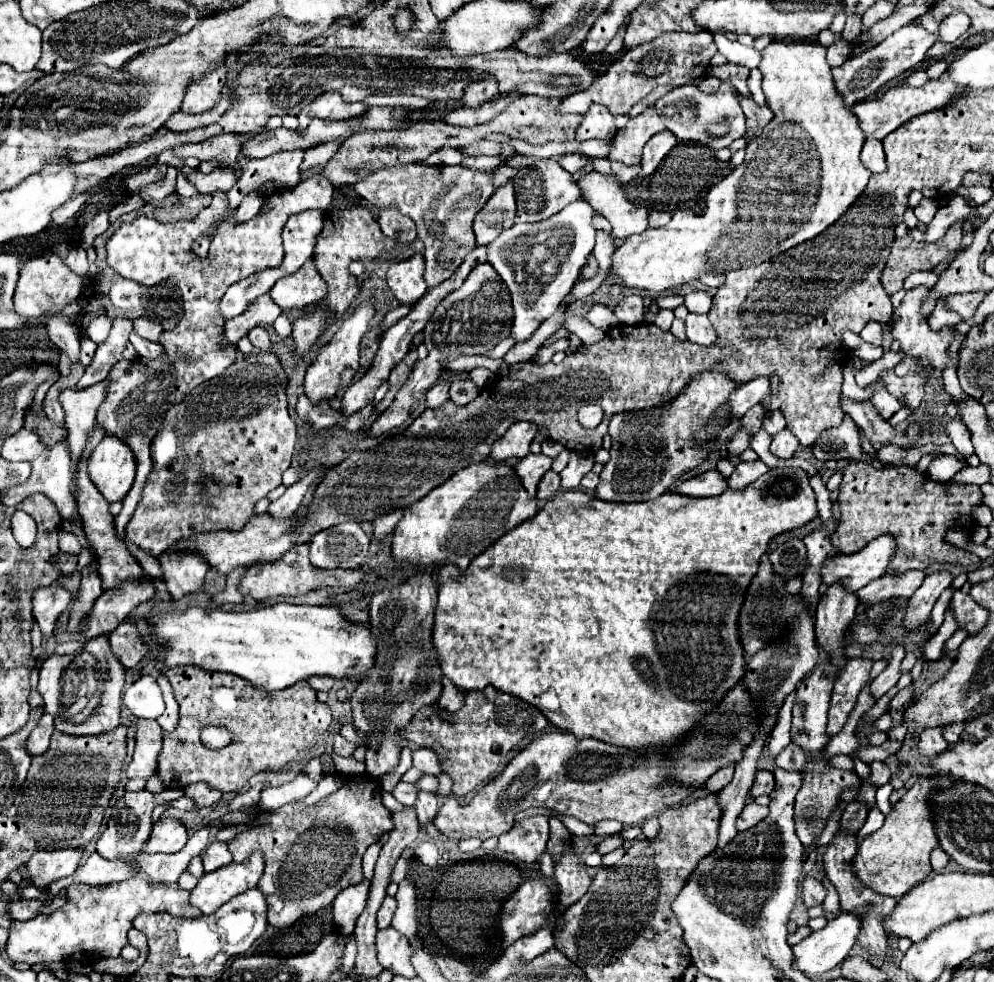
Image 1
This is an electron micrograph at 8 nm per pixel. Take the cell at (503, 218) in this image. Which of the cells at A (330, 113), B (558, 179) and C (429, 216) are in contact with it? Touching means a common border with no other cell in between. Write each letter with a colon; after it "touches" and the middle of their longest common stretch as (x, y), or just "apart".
A: apart
B: touches (515, 200)
C: touches (476, 216)

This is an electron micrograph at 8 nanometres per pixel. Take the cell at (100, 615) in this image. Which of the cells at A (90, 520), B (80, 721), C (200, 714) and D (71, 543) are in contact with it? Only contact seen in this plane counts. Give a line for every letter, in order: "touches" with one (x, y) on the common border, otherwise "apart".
A: touches (122, 584)
B: touches (97, 635)
C: apart
D: apart

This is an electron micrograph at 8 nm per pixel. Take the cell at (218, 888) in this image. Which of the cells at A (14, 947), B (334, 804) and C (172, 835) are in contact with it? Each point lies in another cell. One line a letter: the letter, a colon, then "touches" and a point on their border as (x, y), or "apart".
A: touches (193, 904)
B: touches (251, 855)
C: apart

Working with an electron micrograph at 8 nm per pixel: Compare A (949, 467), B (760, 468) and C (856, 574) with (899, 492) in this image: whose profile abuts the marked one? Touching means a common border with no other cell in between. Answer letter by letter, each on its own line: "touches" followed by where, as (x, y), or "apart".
A: touches (935, 479)
B: apart
C: touches (869, 543)

